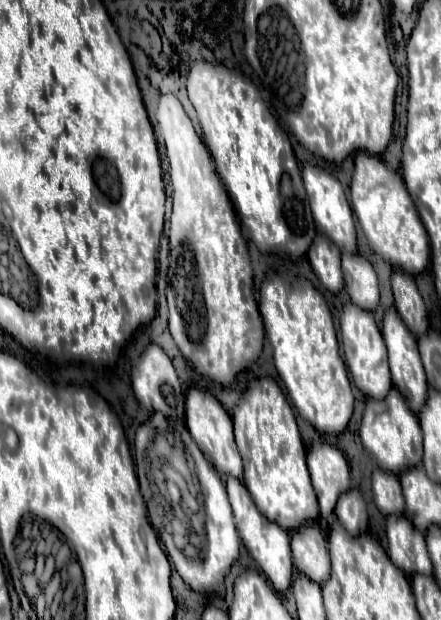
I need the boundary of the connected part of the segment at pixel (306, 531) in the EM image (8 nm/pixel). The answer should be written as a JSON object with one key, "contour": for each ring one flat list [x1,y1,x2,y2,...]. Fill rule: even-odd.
{"contour":[[307,522,291,534,291,550,293,550,293,562,303,574,315,578,315,582,319,584,329,578,331,562,327,542,317,522]]}

